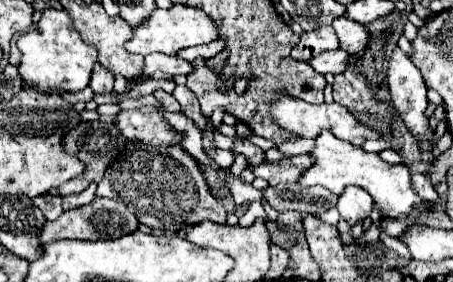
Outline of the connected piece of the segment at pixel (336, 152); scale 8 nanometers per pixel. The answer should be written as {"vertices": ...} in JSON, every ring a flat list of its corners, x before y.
{"vertices":[[322,130,316,138,314,150,308,154,312,158,312,166,302,172,298,178,298,184,302,186,324,186,334,194,340,194,344,186,354,184,364,188,378,206,382,206,382,218,398,218,400,214,406,216,412,212,412,206,418,206,420,210,432,208,432,202,424,202,416,196,416,192,410,188,410,172,404,164,388,164,378,154,368,154,362,148,352,146,350,142,338,140,334,134]]}

